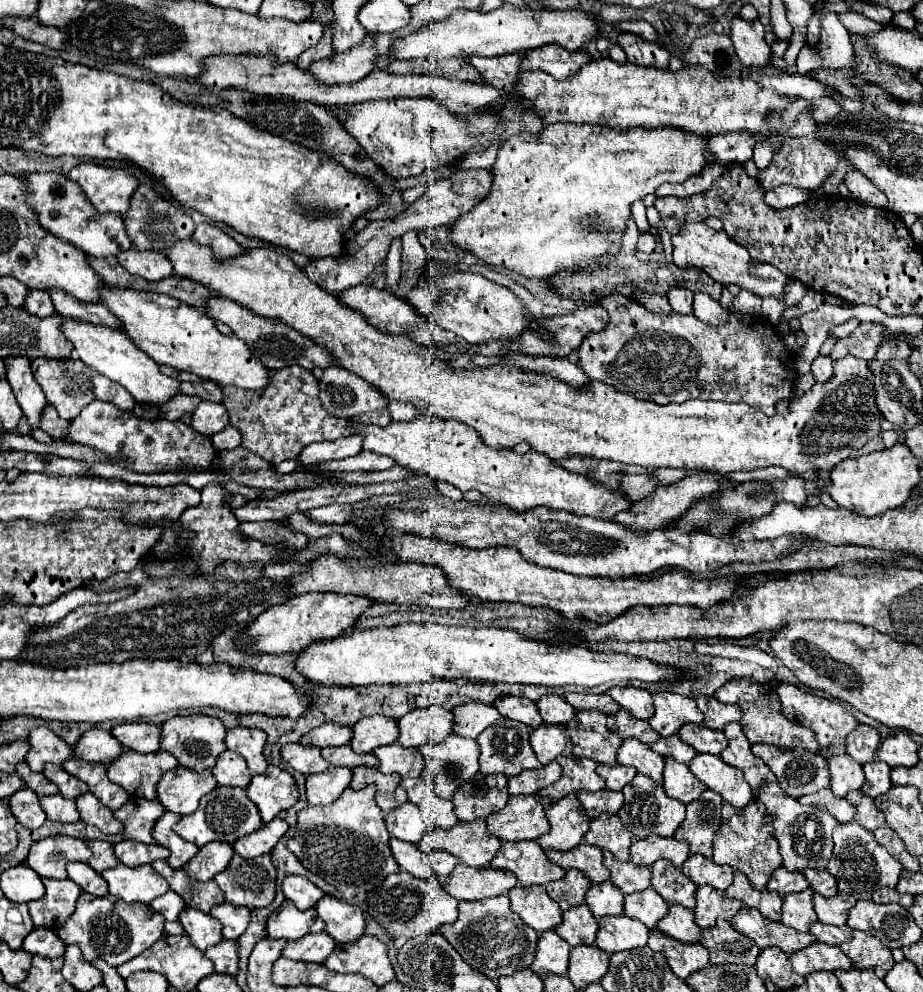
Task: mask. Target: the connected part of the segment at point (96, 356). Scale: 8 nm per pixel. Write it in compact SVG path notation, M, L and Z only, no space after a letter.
M63 318L61 332L73 344L73 352L81 362L85 362L87 366L95 368L97 372L101 372L109 380L121 384L137 402L161 406L171 396L179 394L179 390L177 390L179 388L179 380L161 374L159 364L153 362L145 352L137 350L137 346L133 346L133 342L121 330L107 328L107 326L95 326L95 324L83 322L83 320Z

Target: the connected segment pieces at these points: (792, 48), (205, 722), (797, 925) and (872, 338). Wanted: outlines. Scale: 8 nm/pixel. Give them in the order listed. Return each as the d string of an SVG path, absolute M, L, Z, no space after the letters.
M795 36L795 42L791 42L791 44L789 44L789 48L787 48L787 52L783 54L783 58L787 62L788 66L796 65L796 60L801 48L803 48L801 36Z
M193 714L193 716L175 716L169 718L161 732L161 750L171 752L181 766L191 770L211 770L213 762L217 760L217 754L225 752L225 726L219 722L219 718L207 716L207 714Z
M807 888L803 892L793 892L783 896L783 918L785 926L791 926L799 932L807 932L811 922L817 922L817 914L813 910L813 890Z
M861 322L861 326L847 336L845 340L839 340L835 350L831 352L831 358L843 358L845 352L853 352L855 356L863 360L873 360L877 354L877 348L885 342L887 328L883 324Z

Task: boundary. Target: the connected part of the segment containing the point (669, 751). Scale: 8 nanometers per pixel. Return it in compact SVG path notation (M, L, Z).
M673 734L669 738L659 738L655 744L651 744L651 750L661 756L671 756L683 764L689 764L697 756L697 750L693 750L693 746L681 742L681 738L677 734Z

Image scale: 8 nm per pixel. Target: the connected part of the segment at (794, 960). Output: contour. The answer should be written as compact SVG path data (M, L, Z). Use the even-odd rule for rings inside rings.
M813 942L811 946L789 954L789 962L799 976L809 976L811 972L817 970L835 972L835 970L853 968L851 960L841 952L839 946L829 946L821 942Z

